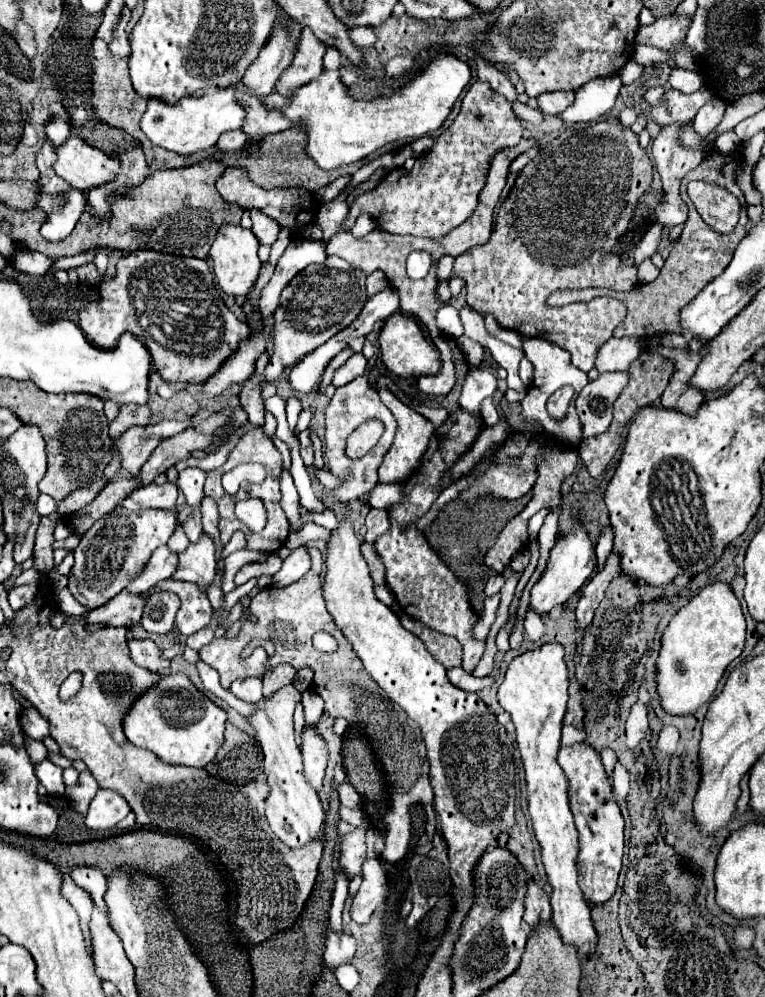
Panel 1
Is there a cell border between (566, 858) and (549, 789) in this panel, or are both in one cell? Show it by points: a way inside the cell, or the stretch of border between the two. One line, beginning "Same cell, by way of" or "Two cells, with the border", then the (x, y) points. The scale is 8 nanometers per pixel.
Same cell, by way of (565, 842)

